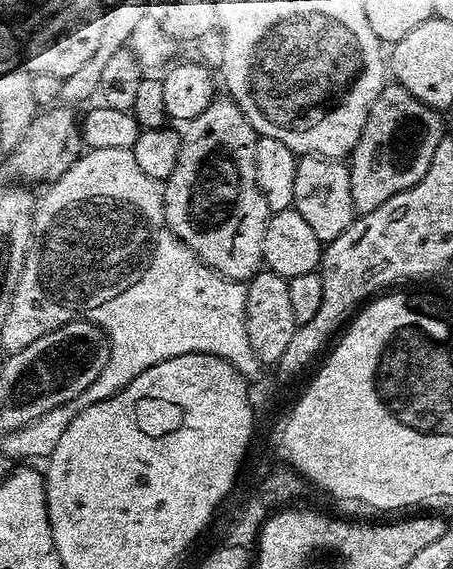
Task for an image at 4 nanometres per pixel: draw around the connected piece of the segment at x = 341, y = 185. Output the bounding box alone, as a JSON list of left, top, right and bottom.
[292,155,355,243]

